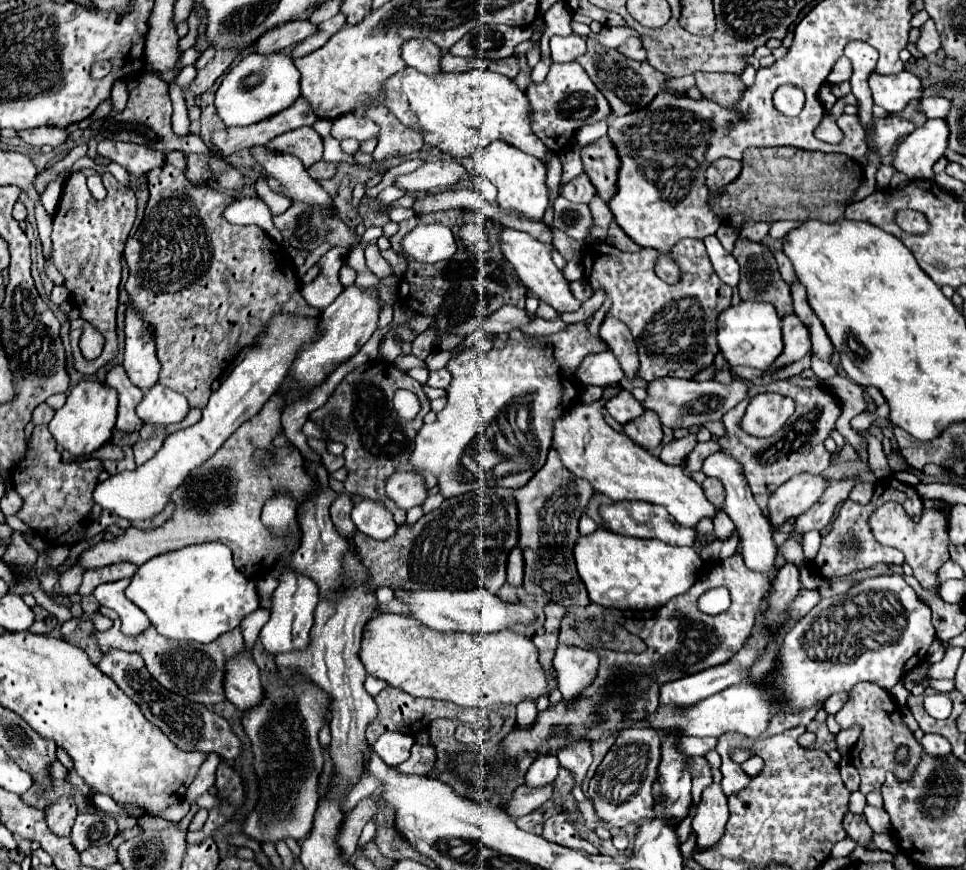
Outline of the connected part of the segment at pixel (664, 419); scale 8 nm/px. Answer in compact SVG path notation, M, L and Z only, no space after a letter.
M658 378L648 382L646 400L642 402L644 410L658 414L662 426L668 428L690 428L702 426L708 420L720 420L728 410L746 398L746 380L732 380L732 384L720 384L716 380L696 382L696 380L678 380L678 378Z

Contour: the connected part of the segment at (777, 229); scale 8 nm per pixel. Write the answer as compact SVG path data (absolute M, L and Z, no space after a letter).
M777 221L772 224L768 236L773 239L782 239L792 229L799 227L797 221Z

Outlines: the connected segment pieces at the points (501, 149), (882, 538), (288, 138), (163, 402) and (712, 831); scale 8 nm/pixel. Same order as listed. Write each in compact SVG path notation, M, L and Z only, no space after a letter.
M494 142L490 148L478 156L478 174L488 178L498 188L498 204L500 208L514 210L520 216L524 216L530 222L542 222L544 212L548 208L550 188L546 186L546 166L538 164L532 156L526 156L524 152L518 152L510 148L506 142Z
M890 502L884 504L882 508L878 508L878 512L874 512L874 516L870 516L870 528L876 536L876 540L880 544L886 546L894 546L898 548L904 558L906 564L910 564L910 568L914 570L914 578L920 582L920 586L924 590L936 592L938 588L938 568L950 558L948 556L948 532L944 530L944 514L940 510L926 510L922 514L922 520L918 524L914 524L910 520L910 516L906 516L904 508L898 508L898 504Z
M312 126L306 128L296 128L294 132L286 132L266 144L268 150L272 152L284 152L300 158L304 168L308 170L312 164L322 160L322 140L314 132Z
M158 384L144 394L144 400L138 404L136 412L146 424L168 426L182 422L188 416L190 406L186 396Z
M712 782L704 788L702 800L692 818L692 829L696 832L697 847L710 848L716 840L720 840L724 826L728 820L728 798L722 792L720 784Z

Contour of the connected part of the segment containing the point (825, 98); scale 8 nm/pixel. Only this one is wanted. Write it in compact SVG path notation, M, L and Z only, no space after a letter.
M824 84L822 86L822 90L820 90L820 102L822 102L822 106L826 108L826 110L830 110L834 104L836 104L836 96L832 94L832 86L830 84Z

